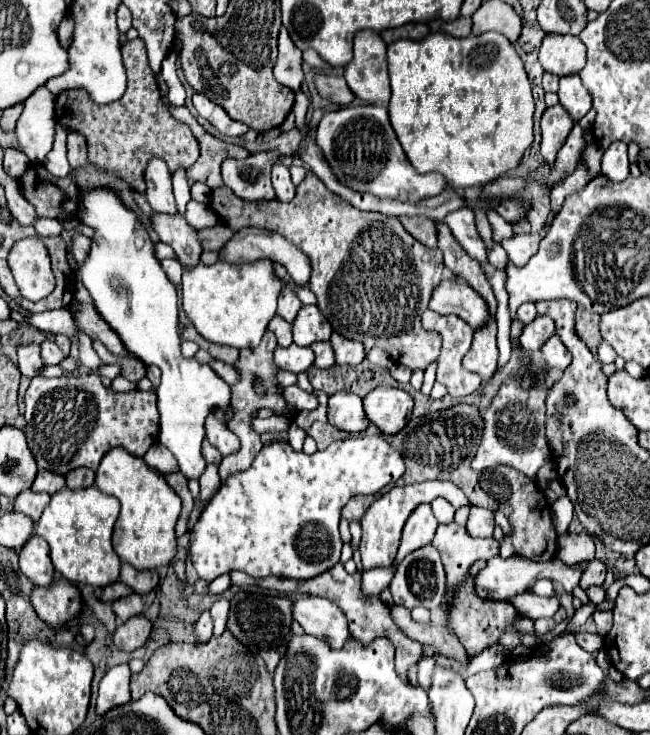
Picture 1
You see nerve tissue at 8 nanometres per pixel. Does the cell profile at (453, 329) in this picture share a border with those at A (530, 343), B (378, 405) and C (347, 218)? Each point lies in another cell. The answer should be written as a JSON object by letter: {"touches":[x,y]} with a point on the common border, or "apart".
{"A":"apart","B":"apart","C":{"touches":[432,331]}}

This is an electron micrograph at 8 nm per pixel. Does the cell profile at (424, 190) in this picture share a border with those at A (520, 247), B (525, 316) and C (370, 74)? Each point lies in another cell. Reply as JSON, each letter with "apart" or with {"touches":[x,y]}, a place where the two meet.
{"A":"apart","B":"apart","C":{"touches":[376,104]}}

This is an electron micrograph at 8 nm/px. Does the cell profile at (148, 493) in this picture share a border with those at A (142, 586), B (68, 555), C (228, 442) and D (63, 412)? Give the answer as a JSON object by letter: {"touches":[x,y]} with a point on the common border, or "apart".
{"A":{"touches":[137,567]},"B":{"touches":[114,522]},"C":"apart","D":{"touches":[123,450]}}

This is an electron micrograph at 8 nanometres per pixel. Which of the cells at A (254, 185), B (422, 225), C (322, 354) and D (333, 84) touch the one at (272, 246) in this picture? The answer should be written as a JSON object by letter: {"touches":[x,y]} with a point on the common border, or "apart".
{"A":"apart","B":"apart","C":"apart","D":"apart"}

